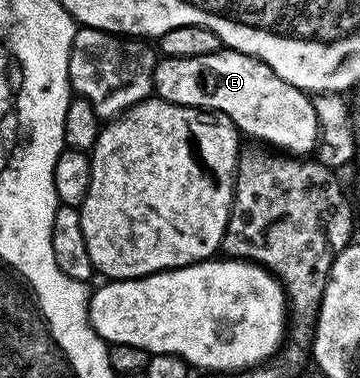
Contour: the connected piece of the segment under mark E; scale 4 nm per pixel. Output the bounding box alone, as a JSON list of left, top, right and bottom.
[152,47,318,155]

